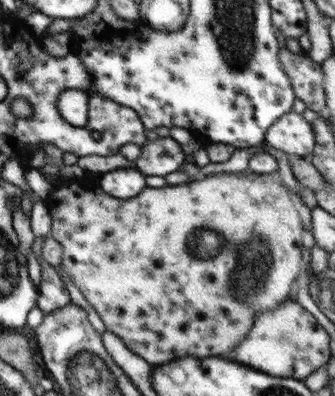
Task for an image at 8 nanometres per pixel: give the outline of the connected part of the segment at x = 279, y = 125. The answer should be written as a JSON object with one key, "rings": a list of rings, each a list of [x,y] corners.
{"rings":[[[290,112],[274,122],[265,133],[267,145],[286,154],[309,157],[315,146],[311,123],[302,115]]]}

